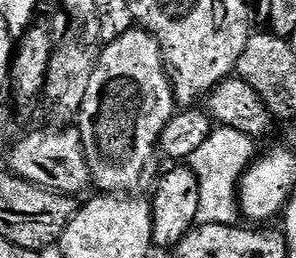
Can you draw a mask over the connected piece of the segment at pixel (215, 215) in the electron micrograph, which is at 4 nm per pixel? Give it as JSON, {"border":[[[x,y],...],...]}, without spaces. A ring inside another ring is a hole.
{"border":[[[233,128],[213,129],[200,147],[192,152],[188,166],[199,179],[196,224],[233,224],[239,215],[238,189],[241,177],[256,153],[251,137]]]}

